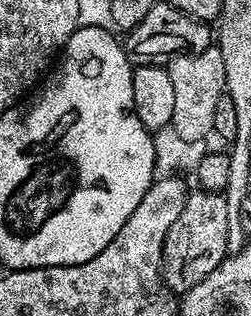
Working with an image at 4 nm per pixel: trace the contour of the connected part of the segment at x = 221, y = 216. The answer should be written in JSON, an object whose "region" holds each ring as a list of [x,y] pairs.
{"region":[[[189,192],[182,211],[178,211],[178,219],[170,223],[170,231],[166,231],[164,240],[162,276],[165,285],[172,290],[173,294],[187,293],[198,283],[202,283],[202,279],[206,279],[206,275],[210,275],[214,267],[224,262],[229,254],[227,229],[226,199],[223,192]]]}

